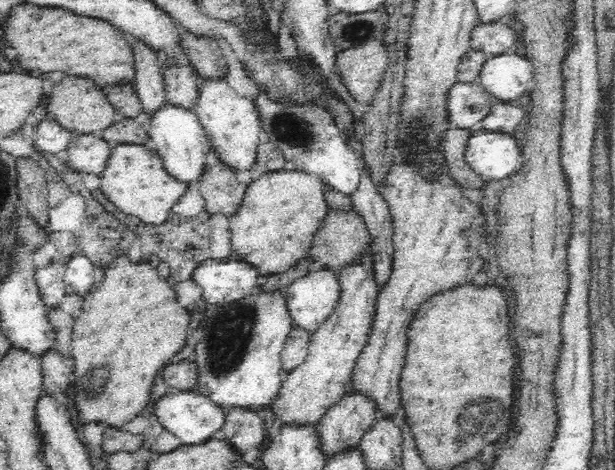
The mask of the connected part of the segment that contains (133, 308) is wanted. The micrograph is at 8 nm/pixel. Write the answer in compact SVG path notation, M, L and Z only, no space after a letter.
M118 253L106 263L106 272L102 281L95 282L91 290L83 296L81 313L73 325L73 359L74 378L70 397L75 402L80 424L88 422L108 423L104 431L101 447L106 453L116 451L136 451L143 443L143 436L132 435L121 429L126 422L134 420L142 414L150 401L155 379L161 375L162 369L168 365L169 359L175 356L188 337L190 313L178 304L174 287L170 287L166 279L168 269L160 264L152 263L147 257L134 263L127 253Z

